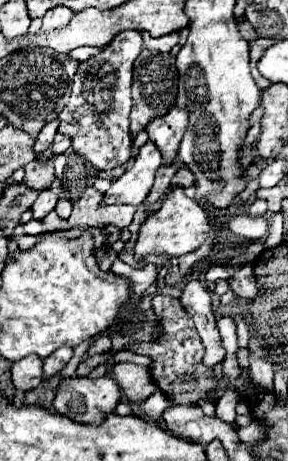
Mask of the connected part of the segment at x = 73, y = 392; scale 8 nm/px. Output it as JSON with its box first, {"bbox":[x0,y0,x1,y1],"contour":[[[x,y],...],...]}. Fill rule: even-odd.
{"bbox":[53,375,119,423],"contour":[[[109,375],[99,379],[69,377],[61,379],[55,391],[53,409],[79,423],[99,423],[115,409],[119,399],[119,385]]]}

